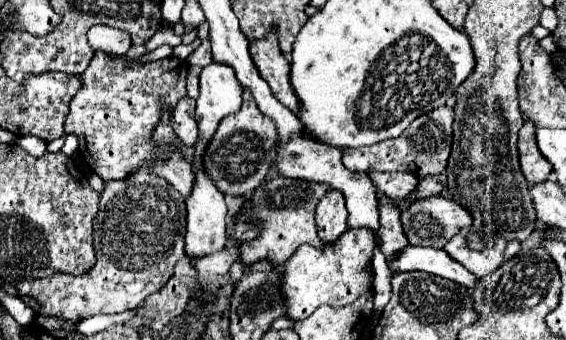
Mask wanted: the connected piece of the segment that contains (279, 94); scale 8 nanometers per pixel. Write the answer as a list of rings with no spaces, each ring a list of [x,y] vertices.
[[[269,34],[263,40],[251,42],[251,58],[259,70],[259,74],[267,80],[271,86],[275,98],[295,112],[295,106],[299,106],[299,98],[295,98],[287,74],[291,74],[291,64],[283,58],[277,46],[277,36]]]

